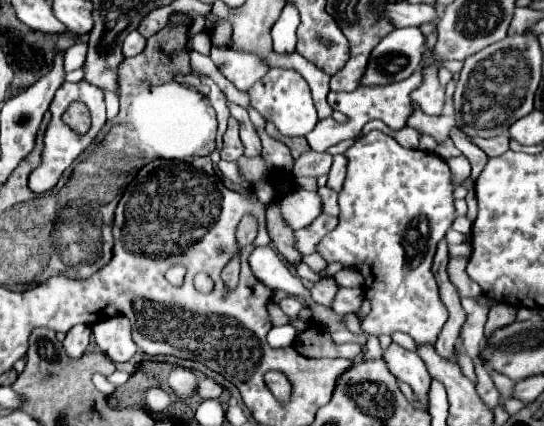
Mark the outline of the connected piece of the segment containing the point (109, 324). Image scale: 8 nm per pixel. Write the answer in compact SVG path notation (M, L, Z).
M113 316L93 324L93 336L97 346L113 362L127 362L137 352L137 346L131 340L131 322L125 316Z

